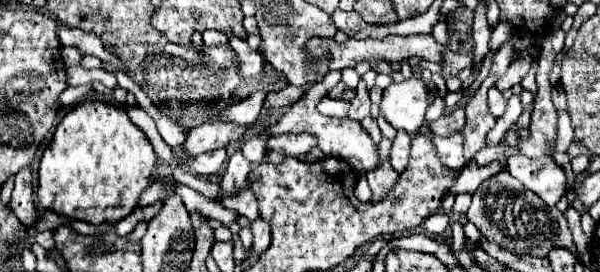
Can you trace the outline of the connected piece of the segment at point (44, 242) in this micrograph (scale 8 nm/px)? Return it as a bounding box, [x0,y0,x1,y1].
[34,231,56,251]

